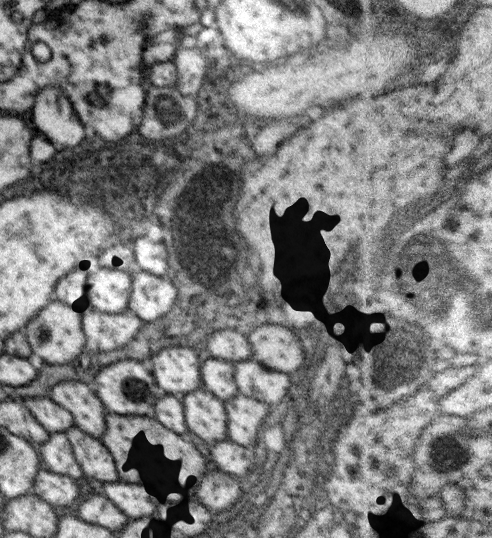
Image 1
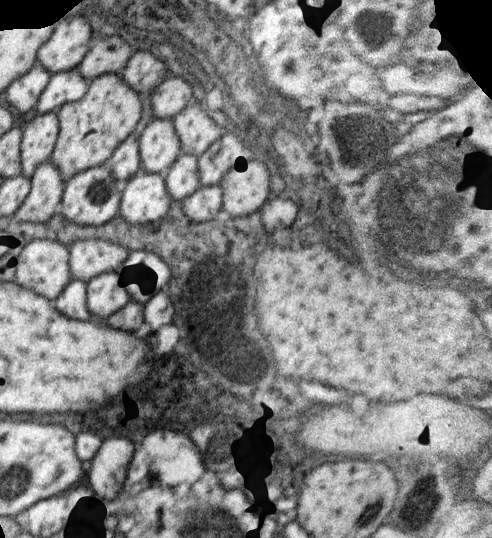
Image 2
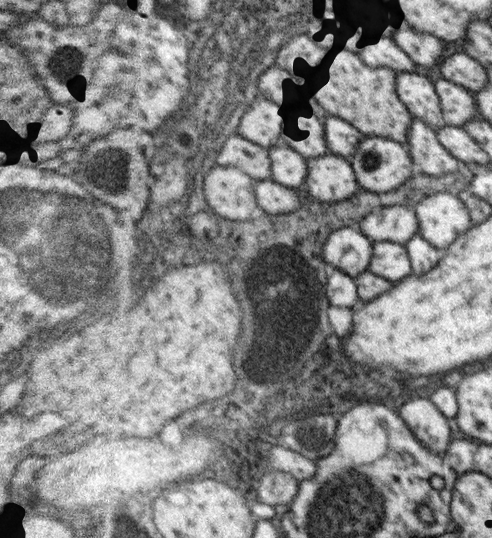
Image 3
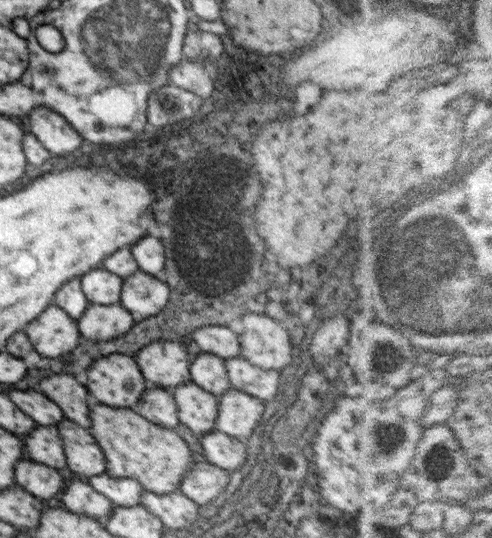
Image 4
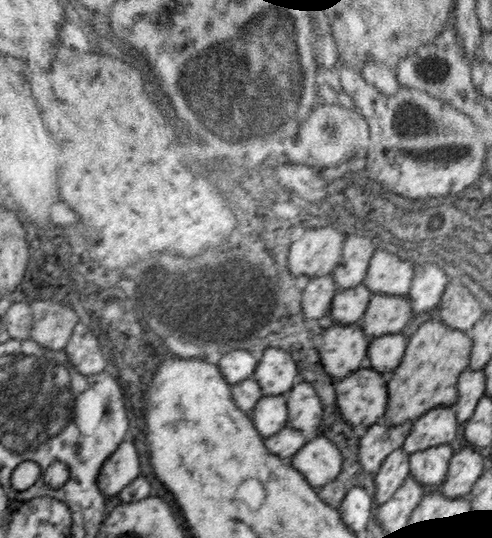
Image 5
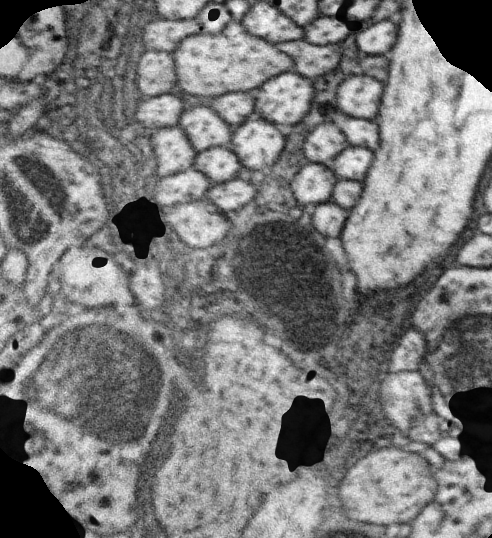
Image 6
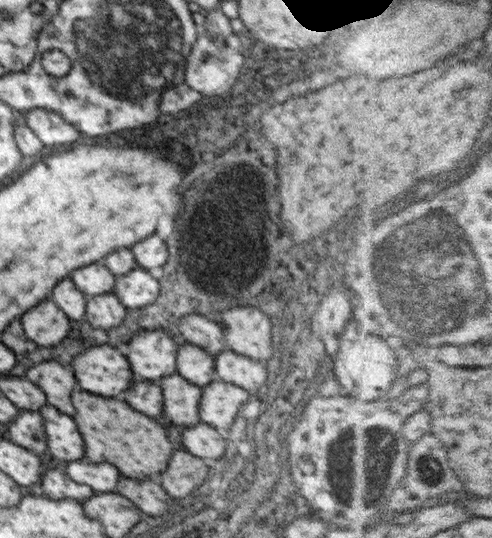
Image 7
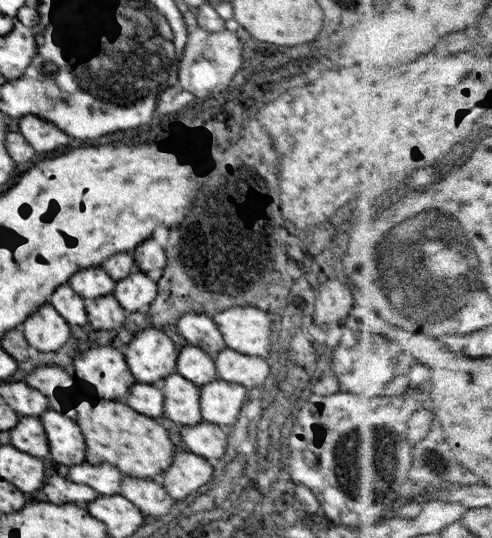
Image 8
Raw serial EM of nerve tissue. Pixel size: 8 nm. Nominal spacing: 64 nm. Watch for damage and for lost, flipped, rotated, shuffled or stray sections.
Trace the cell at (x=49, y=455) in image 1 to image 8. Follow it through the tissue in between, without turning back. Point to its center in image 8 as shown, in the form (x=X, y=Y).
(x=29, y=436)

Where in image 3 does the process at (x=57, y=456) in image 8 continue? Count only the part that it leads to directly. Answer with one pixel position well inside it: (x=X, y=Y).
(x=416, y=92)

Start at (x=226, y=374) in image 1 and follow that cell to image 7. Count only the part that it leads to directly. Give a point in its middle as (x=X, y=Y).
(x=195, y=364)

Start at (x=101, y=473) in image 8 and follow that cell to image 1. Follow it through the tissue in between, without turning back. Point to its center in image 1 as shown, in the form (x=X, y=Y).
(x=137, y=501)

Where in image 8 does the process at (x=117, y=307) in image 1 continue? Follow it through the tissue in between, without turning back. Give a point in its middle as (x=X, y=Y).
(x=93, y=283)

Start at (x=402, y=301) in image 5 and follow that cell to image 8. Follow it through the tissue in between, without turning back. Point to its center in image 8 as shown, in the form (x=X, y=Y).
(x=182, y=398)

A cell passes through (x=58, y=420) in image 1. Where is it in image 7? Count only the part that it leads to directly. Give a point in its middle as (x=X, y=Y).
(x=26, y=396)

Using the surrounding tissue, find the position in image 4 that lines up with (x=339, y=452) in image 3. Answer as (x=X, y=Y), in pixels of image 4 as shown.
(x=140, y=93)

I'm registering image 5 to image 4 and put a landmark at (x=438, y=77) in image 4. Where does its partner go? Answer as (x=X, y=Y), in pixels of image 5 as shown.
(x=46, y=86)

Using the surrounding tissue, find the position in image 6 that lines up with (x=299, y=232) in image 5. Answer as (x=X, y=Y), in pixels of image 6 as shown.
(x=184, y=248)

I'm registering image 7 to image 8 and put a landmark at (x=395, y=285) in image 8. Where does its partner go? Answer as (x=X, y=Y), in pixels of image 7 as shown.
(x=394, y=290)

